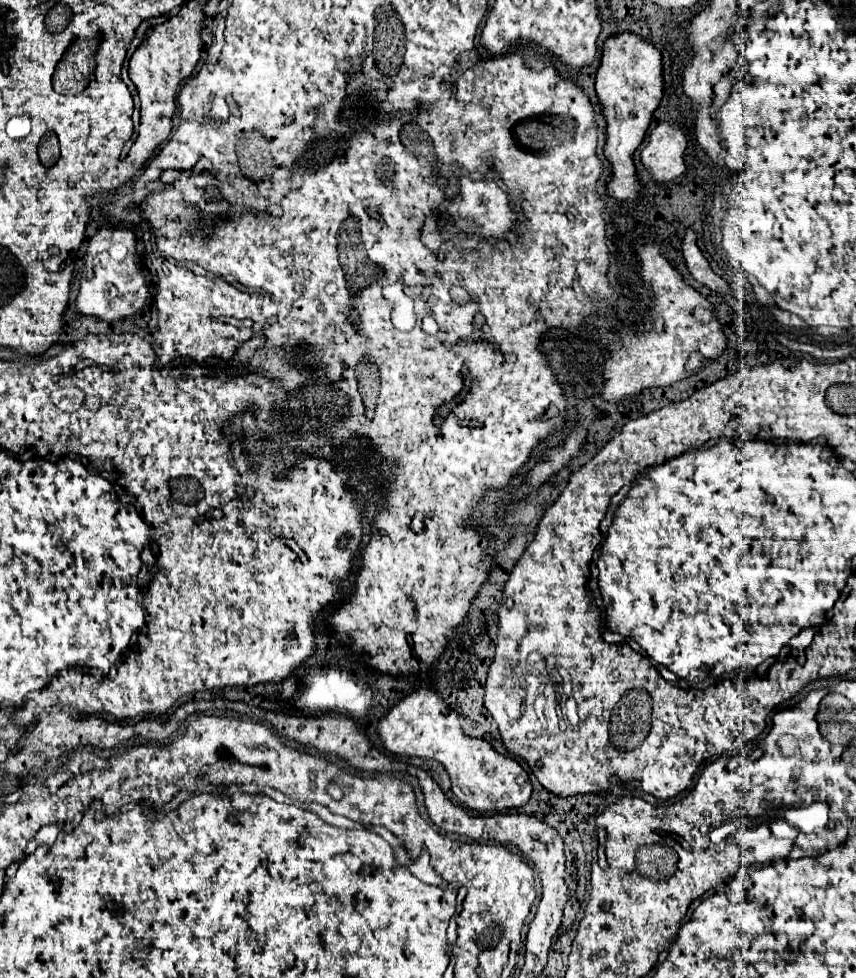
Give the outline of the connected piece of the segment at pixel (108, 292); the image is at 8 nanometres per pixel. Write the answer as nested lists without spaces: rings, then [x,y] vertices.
[[[100,228],[90,238],[80,278],[80,294],[76,298],[78,312],[98,316],[106,322],[114,322],[142,310],[144,300],[148,296],[148,288],[144,284],[142,274],[138,272],[134,252],[134,234],[130,230]]]

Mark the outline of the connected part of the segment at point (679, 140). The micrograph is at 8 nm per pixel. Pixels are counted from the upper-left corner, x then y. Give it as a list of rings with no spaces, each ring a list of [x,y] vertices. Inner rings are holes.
[[[658,124],[650,132],[650,142],[640,152],[640,160],[656,180],[670,182],[684,172],[684,150],[686,138],[678,126]]]

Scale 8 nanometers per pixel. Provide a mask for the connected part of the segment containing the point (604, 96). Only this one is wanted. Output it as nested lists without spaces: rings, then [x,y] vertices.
[[[620,34],[616,38],[606,40],[602,64],[596,72],[596,94],[602,104],[602,116],[606,120],[606,144],[604,156],[612,166],[612,178],[606,184],[608,196],[616,202],[638,202],[642,184],[636,176],[636,168],[632,162],[634,150],[644,140],[648,130],[652,112],[656,110],[662,98],[662,62],[660,52],[640,40],[634,34]]]

